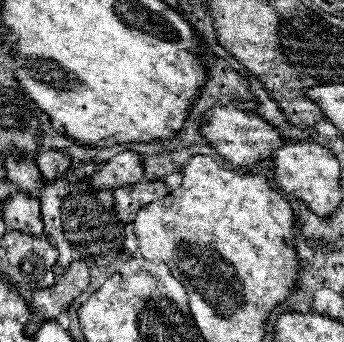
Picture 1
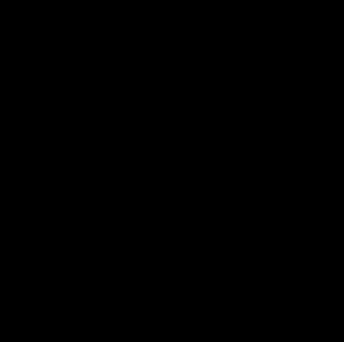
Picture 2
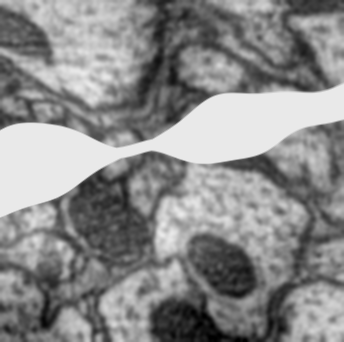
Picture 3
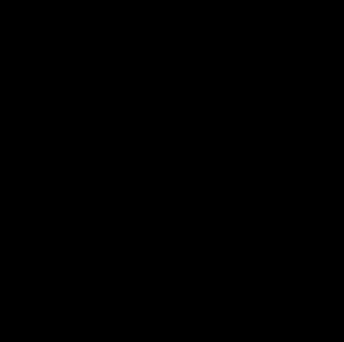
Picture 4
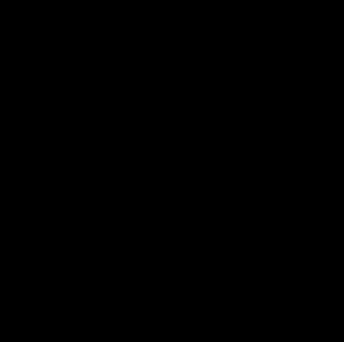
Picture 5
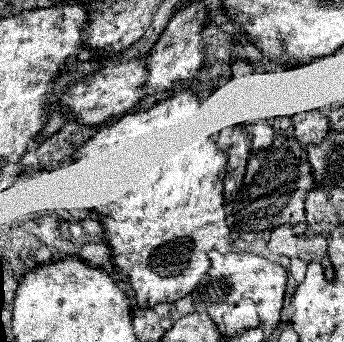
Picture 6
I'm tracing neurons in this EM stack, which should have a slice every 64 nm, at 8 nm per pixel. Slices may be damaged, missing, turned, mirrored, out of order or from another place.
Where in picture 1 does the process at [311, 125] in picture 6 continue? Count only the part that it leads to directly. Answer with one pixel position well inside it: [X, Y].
[52, 164]

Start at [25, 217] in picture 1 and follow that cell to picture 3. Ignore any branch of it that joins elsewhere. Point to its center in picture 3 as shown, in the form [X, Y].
[33, 216]

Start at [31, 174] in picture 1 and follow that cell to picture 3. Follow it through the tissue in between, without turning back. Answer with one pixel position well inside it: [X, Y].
[11, 105]

